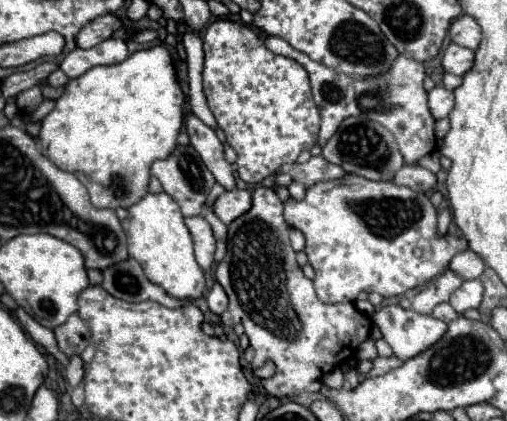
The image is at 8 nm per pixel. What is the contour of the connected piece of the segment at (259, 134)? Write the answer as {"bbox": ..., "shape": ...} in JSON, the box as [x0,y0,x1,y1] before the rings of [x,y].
{"bbox":[203,19,321,183],"shape":[[[215,19],[207,25],[203,35],[203,51],[203,91],[207,95],[207,105],[217,119],[217,125],[225,131],[227,143],[237,153],[237,173],[245,183],[261,183],[283,163],[295,163],[303,149],[311,149],[315,145],[321,116],[311,99],[309,75],[297,61],[275,55],[265,47],[253,29],[229,19]]]}

